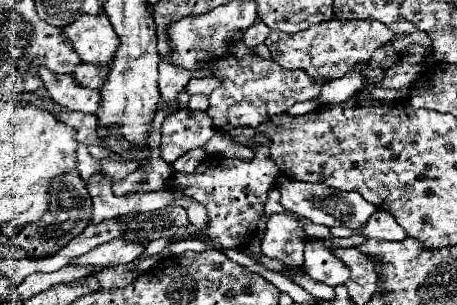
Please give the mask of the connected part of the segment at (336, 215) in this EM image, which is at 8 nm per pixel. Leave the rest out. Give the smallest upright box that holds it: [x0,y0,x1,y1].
[278,176,378,230]

